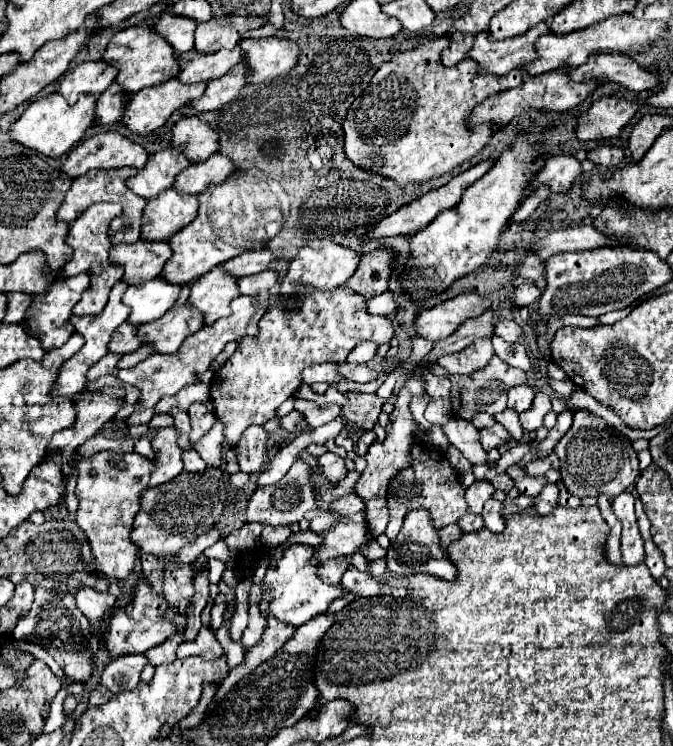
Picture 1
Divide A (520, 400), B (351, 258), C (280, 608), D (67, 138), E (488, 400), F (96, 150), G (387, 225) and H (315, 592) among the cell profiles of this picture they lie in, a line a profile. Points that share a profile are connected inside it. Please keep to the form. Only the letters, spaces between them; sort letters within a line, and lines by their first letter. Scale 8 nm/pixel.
A
B
C H
D
E
F
G

